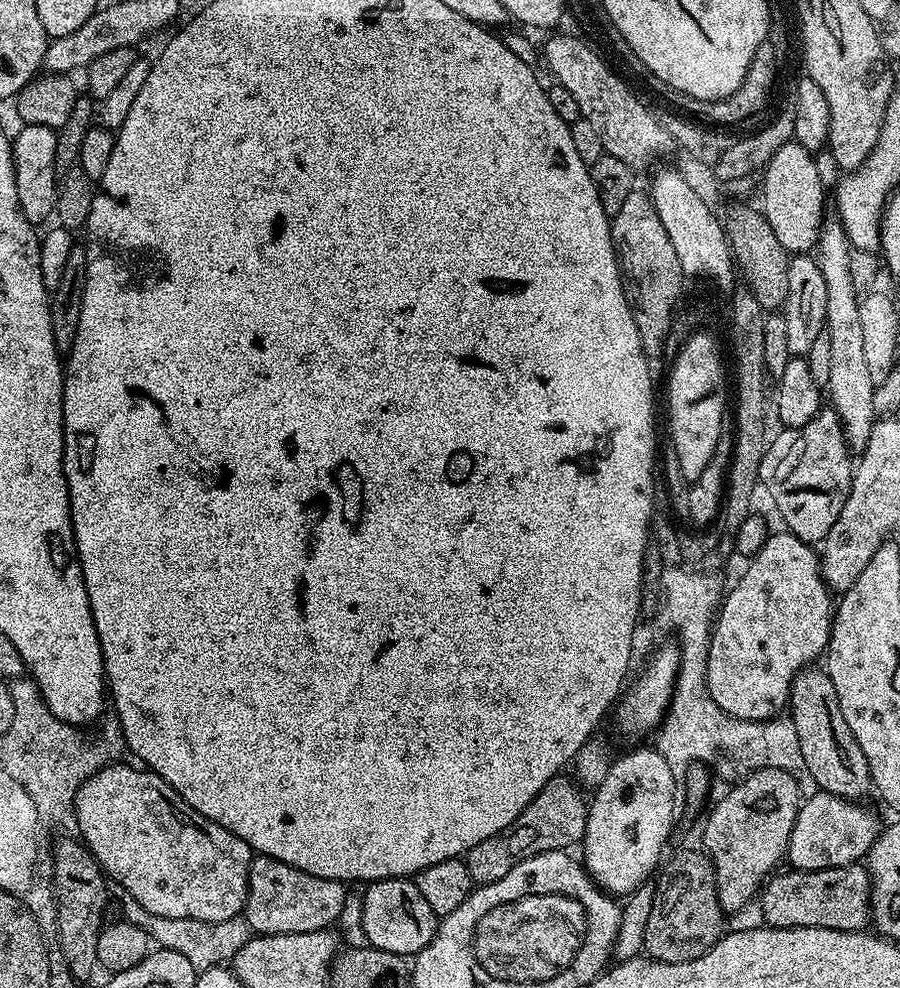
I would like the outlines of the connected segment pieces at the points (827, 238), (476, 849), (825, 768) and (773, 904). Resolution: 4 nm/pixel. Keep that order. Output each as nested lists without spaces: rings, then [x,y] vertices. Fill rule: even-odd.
[[[825,215],[815,251],[818,253],[822,278],[826,278],[826,306],[828,307],[826,331],[830,338],[830,382],[826,385],[826,396],[827,399],[828,396],[832,399],[829,400],[831,407],[835,408],[840,415],[840,424],[844,427],[844,437],[848,439],[849,449],[859,454],[870,442],[872,427],[878,419],[878,413],[876,413],[878,385],[871,380],[869,366],[865,359],[865,343],[859,314],[860,300],[855,296],[851,278],[854,249],[838,215]]]
[[[571,775],[555,776],[514,818],[514,822],[507,832],[499,832],[496,836],[486,838],[486,842],[478,842],[466,854],[466,863],[470,870],[473,885],[498,882],[498,878],[506,878],[518,862],[543,852],[558,852],[571,849],[571,844],[579,845],[584,839],[586,822],[588,821],[589,801],[584,800],[585,793],[581,785]],[[569,776],[569,777],[568,777]],[[581,792],[581,793],[580,793]]]
[[[809,666],[794,678],[790,697],[790,719],[798,730],[798,742],[804,755],[804,768],[812,775],[815,787],[822,792],[829,792],[853,802],[863,801],[864,795],[873,791],[874,785],[870,766],[866,762],[866,754],[862,754],[862,746],[858,746],[858,738],[846,726],[846,717],[842,715],[842,702],[838,702],[838,690],[834,690],[834,682],[827,671],[819,667]]]
[[[863,863],[813,872],[787,871],[773,875],[759,893],[758,904],[760,900],[765,925],[773,928],[829,928],[843,932],[859,932],[869,927],[872,877]]]

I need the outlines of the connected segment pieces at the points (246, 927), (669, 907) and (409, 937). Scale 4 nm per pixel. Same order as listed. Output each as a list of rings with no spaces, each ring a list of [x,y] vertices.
[[[132,904],[130,910],[135,923],[141,928],[147,928],[149,937],[159,944],[159,947],[169,948],[178,954],[186,954],[190,964],[197,970],[214,968],[229,963],[234,954],[242,950],[253,938],[253,930],[244,916],[238,915],[227,919],[222,923],[210,924],[198,922],[197,919],[174,919],[162,918],[161,916],[151,916],[146,909],[137,904]]]
[[[684,848],[665,865],[665,870],[646,926],[645,953],[667,964],[693,961],[712,949],[726,932],[726,913],[720,904],[716,870],[711,857],[696,848]]]
[[[415,879],[373,880],[363,889],[360,905],[362,936],[371,947],[395,956],[415,957],[434,938],[438,918],[418,890]]]

